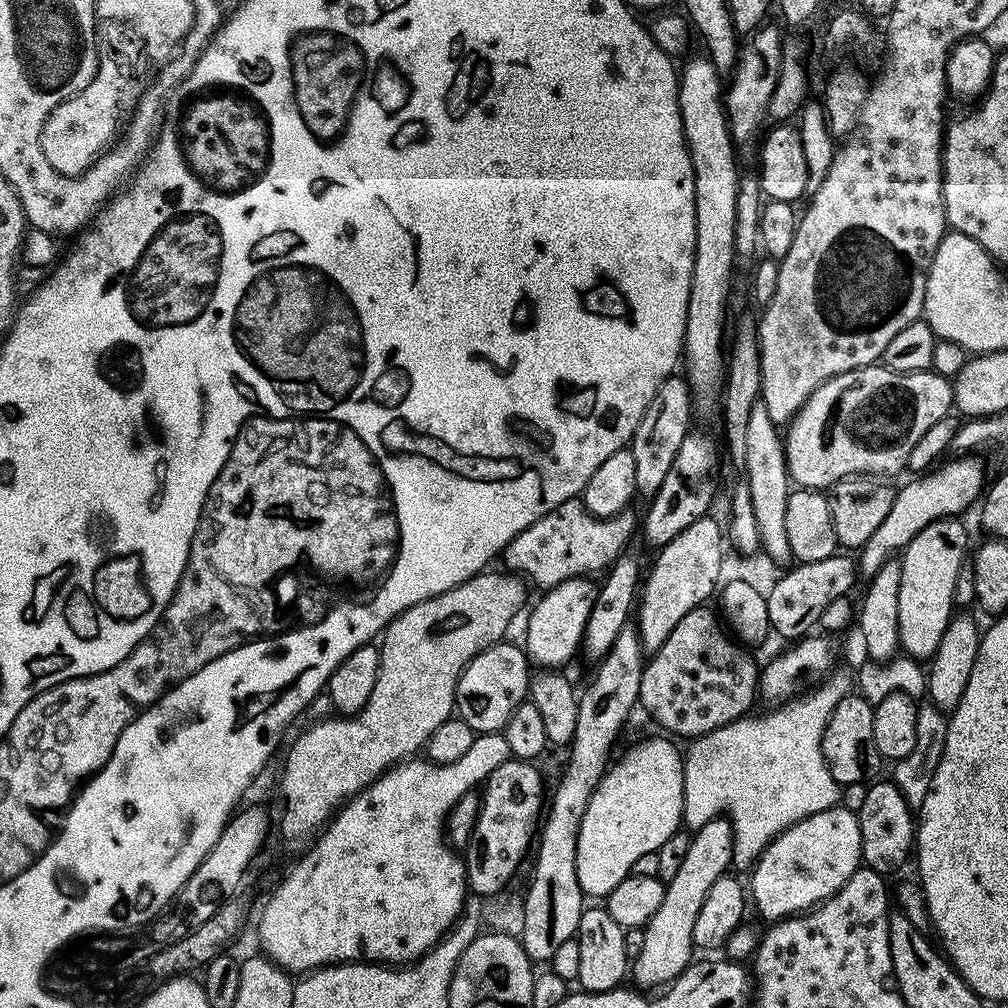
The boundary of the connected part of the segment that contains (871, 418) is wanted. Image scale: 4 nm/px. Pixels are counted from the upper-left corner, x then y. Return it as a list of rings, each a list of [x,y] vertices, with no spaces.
[[[877,362],[838,374],[822,382],[787,425],[783,445],[791,483],[801,488],[828,490],[848,476],[892,478],[895,472],[903,473],[918,438],[922,438],[938,418],[949,415],[953,408],[953,381],[935,370],[902,373]]]

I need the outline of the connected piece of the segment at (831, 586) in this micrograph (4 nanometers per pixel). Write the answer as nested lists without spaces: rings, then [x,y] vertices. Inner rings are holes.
[[[837,554],[821,558],[819,562],[797,563],[784,572],[789,571],[785,576],[780,576],[773,582],[772,589],[767,589],[766,595],[772,632],[775,635],[788,640],[784,642],[795,642],[809,635],[819,625],[826,606],[851,593],[851,588],[858,581],[858,564],[853,557],[851,560],[848,556],[851,555]]]

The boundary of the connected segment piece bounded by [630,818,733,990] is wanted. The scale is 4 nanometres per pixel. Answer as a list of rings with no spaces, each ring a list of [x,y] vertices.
[[[726,818],[706,822],[706,826],[695,829],[691,837],[690,850],[686,850],[686,858],[682,858],[678,874],[674,874],[674,878],[667,880],[664,885],[662,906],[658,906],[654,918],[650,918],[650,922],[643,927],[642,950],[630,964],[631,979],[636,979],[641,984],[637,985],[644,990],[656,990],[671,984],[693,963],[692,935],[698,910],[702,910],[702,902],[706,902],[710,886],[714,886],[714,882],[718,882],[718,878],[733,867],[732,823]]]

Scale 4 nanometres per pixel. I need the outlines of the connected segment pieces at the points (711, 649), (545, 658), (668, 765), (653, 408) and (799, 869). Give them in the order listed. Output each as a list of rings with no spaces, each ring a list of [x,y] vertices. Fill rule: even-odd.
[[[708,606],[690,610],[690,614],[686,614],[686,618],[682,618],[682,622],[674,626],[674,630],[670,630],[670,638],[662,642],[657,652],[651,653],[644,666],[639,707],[641,709],[644,707],[665,728],[663,729],[665,733],[673,732],[668,733],[673,737],[704,736],[707,732],[718,730],[730,722],[745,719],[753,711],[752,703],[758,700],[761,669],[758,664],[756,668],[755,658],[748,653],[751,651],[729,635],[721,617],[713,612]]]
[[[575,576],[554,588],[547,589],[544,596],[532,608],[528,625],[524,628],[523,647],[529,661],[544,670],[560,670],[572,660],[572,655],[581,651],[586,622],[596,601],[598,584],[595,579]]]
[[[663,735],[652,736],[636,744],[620,761],[607,769],[600,784],[593,790],[593,796],[586,806],[577,836],[577,876],[585,897],[606,898],[633,871],[632,868],[643,856],[651,857],[662,842],[670,838],[681,827],[684,818],[684,774],[685,766],[681,749],[671,744]]]
[[[680,374],[668,376],[666,382],[658,386],[658,394],[654,394],[650,406],[646,406],[646,414],[642,414],[642,422],[638,422],[638,430],[634,430],[630,445],[634,454],[636,491],[641,497],[656,496],[662,482],[666,482],[666,474],[670,474],[670,466],[674,466],[678,446],[682,446],[693,427],[692,408],[694,409],[692,388]]]
[[[843,806],[822,810],[791,824],[764,848],[750,869],[750,900],[768,919],[783,920],[786,916],[803,914],[832,896],[861,867],[860,817]]]

